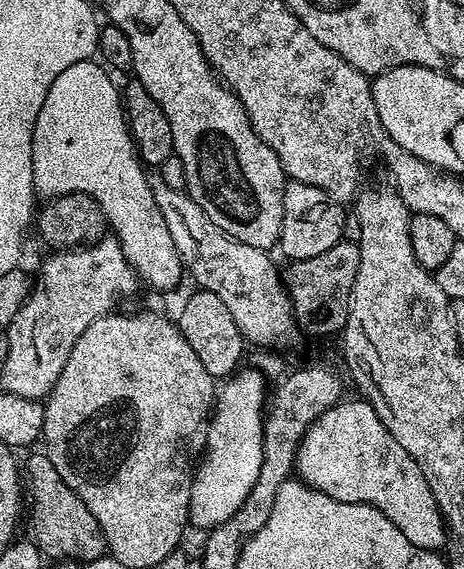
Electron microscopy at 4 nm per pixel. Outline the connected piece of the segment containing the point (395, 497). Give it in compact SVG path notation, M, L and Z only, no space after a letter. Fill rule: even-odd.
M343 399L329 408L316 423L310 425L300 442L298 455L294 457L297 479L309 488L315 488L317 492L326 492L340 502L371 504L384 514L384 518L388 518L388 522L397 526L400 534L404 534L404 538L408 538L412 546L426 548L429 552L442 550L446 540L448 544L446 521L428 482L424 482L424 474L420 474L420 466L416 466L408 450L404 450L404 446L400 446L400 442L392 438L392 434L384 426L384 422L380 422L376 410L372 410L367 400L357 399Z

